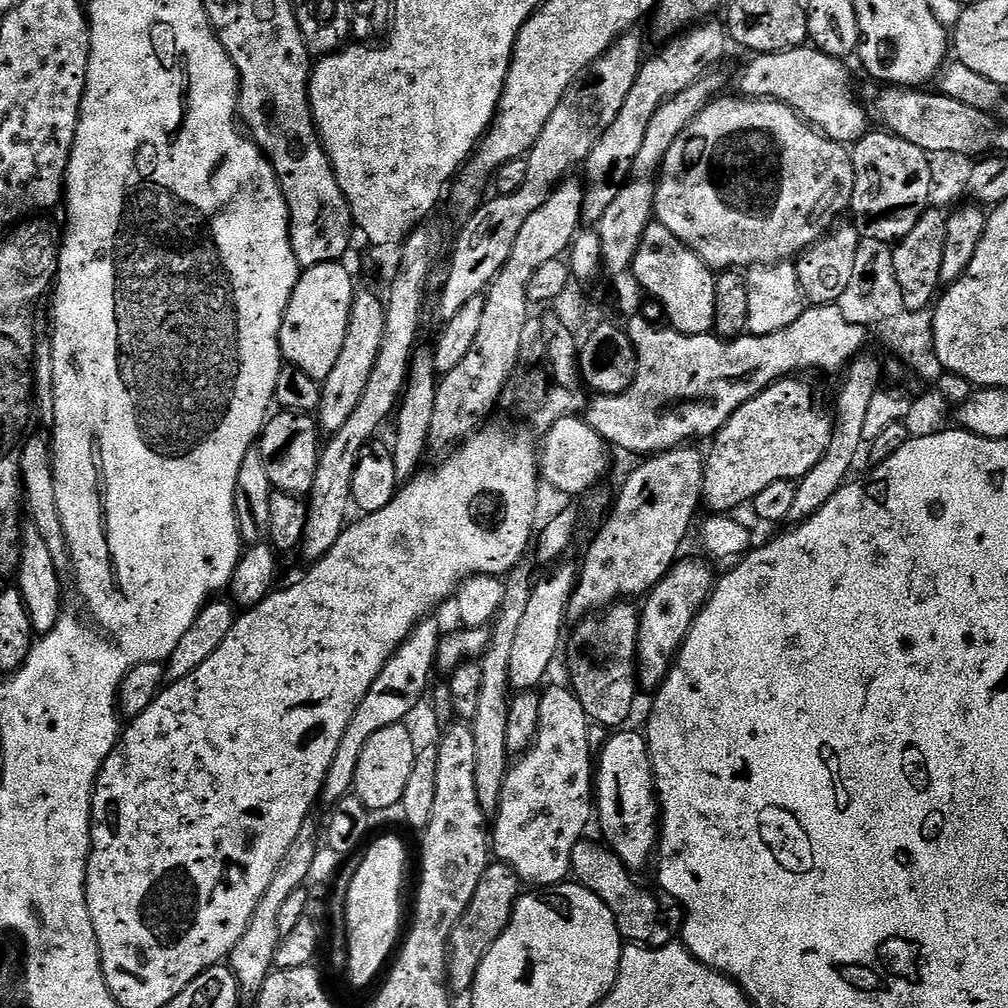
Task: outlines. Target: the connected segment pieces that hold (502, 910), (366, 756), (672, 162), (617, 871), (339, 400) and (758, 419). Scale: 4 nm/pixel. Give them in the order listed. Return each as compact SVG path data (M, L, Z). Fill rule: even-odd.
M499 862L489 863L488 869L482 874L482 882L478 882L478 890L470 900L466 914L458 922L452 932L452 942L448 953L448 979L453 993L467 993L471 989L474 978L478 974L478 966L482 966L482 958L494 942L506 930L512 918L516 901L522 895L522 881L508 864Z
M404 722L386 726L386 730L378 730L378 734L368 740L366 750L362 752L362 758L358 762L354 794L368 807L369 812L379 814L395 804L397 807L403 801L410 778L414 774L416 754L410 730Z
M713 99L712 103L697 116L696 121L690 125L687 132L676 139L674 146L666 154L656 185L655 219L662 226L666 226L666 230L670 230L670 234L674 234L691 252L696 252L701 256L704 263L713 270L748 270L753 266L791 261L807 252L813 244L824 239L829 232L837 227L836 219L843 212L847 213L851 209L854 182L856 181L851 151L845 145L834 142L829 136L825 136L823 132L813 128L796 109L777 100L720 99Z
M583 840L576 844L572 851L572 872L575 879L584 888L598 894L598 898L606 903L607 908L614 914L615 924L618 926L622 940L629 943L651 943L658 930L659 902L650 891L642 888L635 881L637 880L635 875L607 845L600 844L590 840Z
M364 291L357 295L356 302L352 305L352 326L348 330L348 341L344 346L344 352L340 355L335 368L327 373L328 381L324 380L322 384L318 424L325 433L335 434L342 431L362 402L383 344L385 311L382 300L380 302L378 297Z
M787 378L777 380L764 392L758 393L752 400L737 410L724 428L714 437L716 445L706 456L704 466L704 498L705 509L712 514L732 514L735 508L743 504L751 505L762 490L774 486L779 480L799 482L804 479L826 454L832 438L834 416L822 401L816 397L816 392L804 381L804 378Z

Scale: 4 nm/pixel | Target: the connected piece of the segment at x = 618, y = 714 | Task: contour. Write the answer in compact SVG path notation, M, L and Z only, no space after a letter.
M618 602L600 615L583 619L574 632L568 652L568 668L572 676L571 689L582 702L583 709L595 723L618 730L634 708L638 693L637 642L640 636L639 611L628 602Z

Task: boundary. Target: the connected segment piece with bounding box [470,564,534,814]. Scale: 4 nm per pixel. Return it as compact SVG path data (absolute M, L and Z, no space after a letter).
M521 564L514 568L505 577L505 596L502 608L498 613L500 633L495 633L494 643L482 657L482 690L480 702L476 711L476 719L471 721L470 727L474 734L474 748L478 754L478 762L474 774L475 785L478 786L478 802L485 814L492 814L500 807L502 790L508 777L510 767L510 753L506 742L506 722L508 721L508 706L510 703L510 685L508 671L510 670L510 650L514 650L514 634L518 634L518 622L522 622L522 614L527 603L532 597L534 579L527 569Z

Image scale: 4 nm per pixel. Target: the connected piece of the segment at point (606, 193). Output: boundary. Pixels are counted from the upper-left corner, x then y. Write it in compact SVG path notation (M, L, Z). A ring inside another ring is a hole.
M704 22L699 26L683 33L679 38L673 39L672 44L665 52L649 59L643 65L634 82L630 86L630 94L626 94L626 102L622 110L618 110L618 118L602 134L602 138L590 150L586 161L588 180L584 189L584 210L582 220L585 225L599 225L600 219L614 206L614 198L622 190L622 186L631 178L634 158L638 158L638 150L642 150L642 138L646 138L646 129L650 120L660 109L665 100L676 96L690 85L698 83L713 71L712 67L723 58L730 47L730 37L727 27L723 23Z

